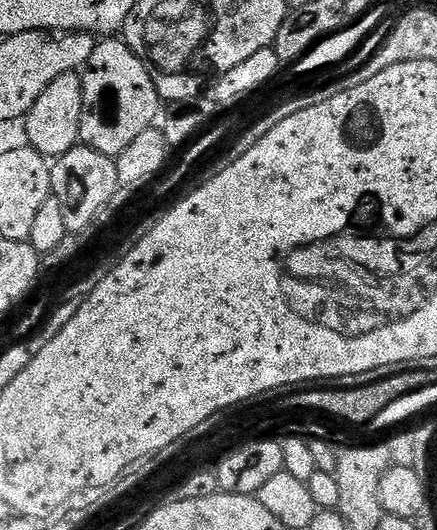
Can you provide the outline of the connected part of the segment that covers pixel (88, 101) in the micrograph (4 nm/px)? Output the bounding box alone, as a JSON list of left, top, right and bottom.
[80,38,162,156]

